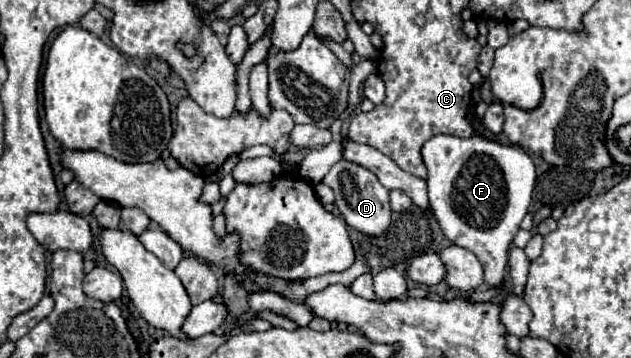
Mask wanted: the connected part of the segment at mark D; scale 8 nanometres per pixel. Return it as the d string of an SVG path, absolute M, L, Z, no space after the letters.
M340 160L332 166L332 170L324 176L322 182L334 190L336 206L338 206L340 214L344 216L344 220L350 228L354 228L366 236L380 236L388 230L390 216L392 216L392 210L388 204L388 190L378 182L374 172L362 168L354 162Z

